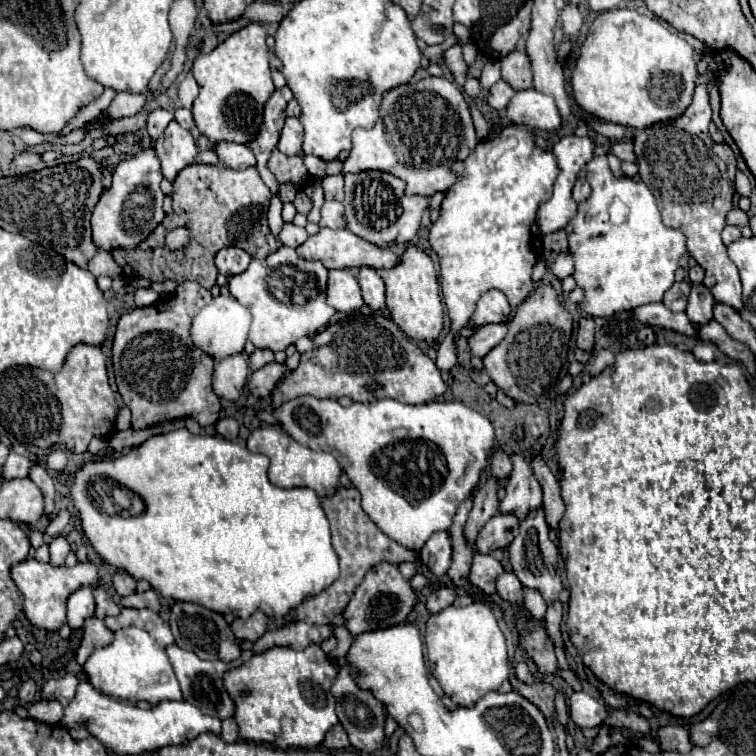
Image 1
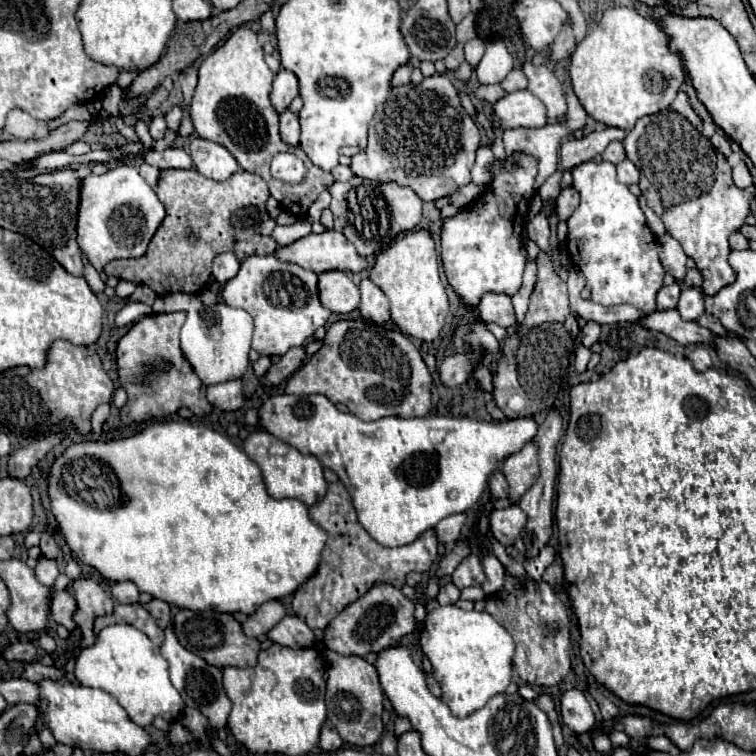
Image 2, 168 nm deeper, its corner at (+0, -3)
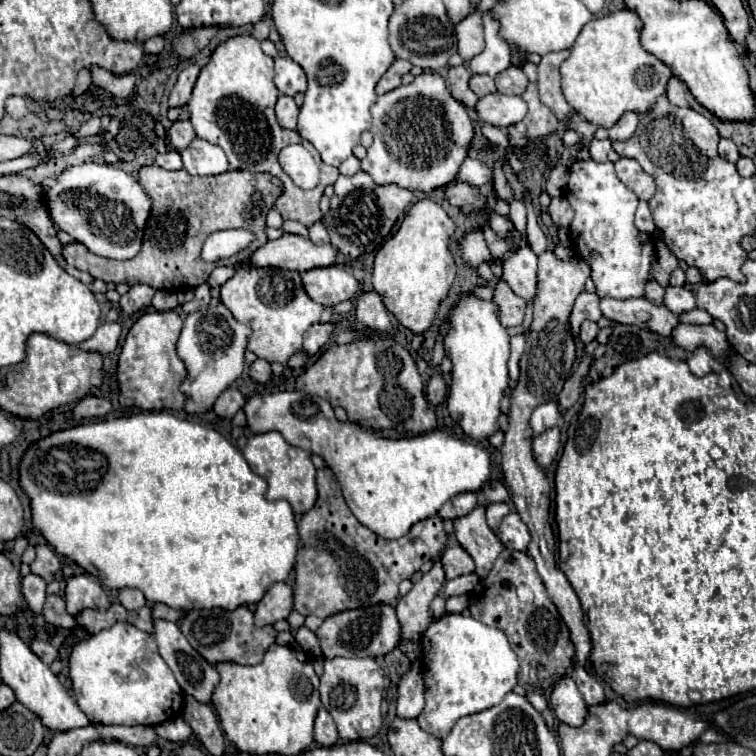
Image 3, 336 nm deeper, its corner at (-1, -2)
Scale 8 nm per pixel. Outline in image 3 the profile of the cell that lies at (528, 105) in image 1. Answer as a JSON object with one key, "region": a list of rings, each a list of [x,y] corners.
{"region":[[[500,92],[488,94],[480,98],[476,104],[476,116],[492,126],[508,128],[512,124],[522,122],[522,118],[528,112],[528,104],[522,96],[504,96]]]}

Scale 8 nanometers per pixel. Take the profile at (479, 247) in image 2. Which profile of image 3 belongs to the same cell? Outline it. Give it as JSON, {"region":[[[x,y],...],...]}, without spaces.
{"region":[[[480,230],[464,232],[464,236],[458,240],[458,246],[460,246],[460,256],[462,256],[464,264],[470,268],[478,268],[482,262],[492,264],[492,260],[494,260]]]}

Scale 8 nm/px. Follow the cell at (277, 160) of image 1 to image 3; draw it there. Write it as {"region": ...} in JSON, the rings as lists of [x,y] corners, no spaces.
{"region":[[[248,34],[232,36],[214,50],[210,62],[200,70],[192,98],[188,100],[186,108],[190,112],[190,122],[196,134],[202,140],[220,146],[226,152],[228,162],[234,170],[268,172],[282,180],[284,190],[278,196],[274,208],[282,214],[284,220],[298,220],[304,226],[312,226],[322,218],[318,204],[324,194],[324,188],[336,182],[338,168],[324,164],[316,148],[308,144],[310,154],[320,164],[320,184],[310,192],[304,192],[282,172],[282,168],[278,166],[278,152],[288,144],[304,144],[304,140],[300,138],[298,132],[284,130],[278,124],[274,116],[274,106],[280,94],[272,78],[274,78],[274,60],[260,50],[260,42]]]}

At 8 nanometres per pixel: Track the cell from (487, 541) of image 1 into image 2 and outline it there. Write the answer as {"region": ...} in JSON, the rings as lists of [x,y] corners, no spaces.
{"region":[[[511,505],[507,509],[495,509],[489,519],[493,537],[503,545],[513,545],[517,535],[523,531],[525,523],[527,515],[517,505]]]}

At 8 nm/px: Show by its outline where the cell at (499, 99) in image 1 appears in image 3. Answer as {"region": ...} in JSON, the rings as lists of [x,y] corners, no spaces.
{"region":[[[474,74],[474,76],[470,78],[470,88],[472,88],[472,92],[476,92],[478,96],[486,96],[486,94],[496,92],[494,78],[490,78],[490,76],[480,76],[480,74]]]}

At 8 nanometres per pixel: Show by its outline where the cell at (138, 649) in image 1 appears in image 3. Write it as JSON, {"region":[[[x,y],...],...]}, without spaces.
{"region":[[[116,622],[116,626],[100,630],[74,646],[70,654],[70,680],[78,706],[94,724],[156,726],[176,718],[184,704],[184,694],[172,670],[158,654],[154,638],[126,622]]]}

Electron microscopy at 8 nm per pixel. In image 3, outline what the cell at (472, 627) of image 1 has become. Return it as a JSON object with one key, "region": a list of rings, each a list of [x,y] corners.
{"region":[[[444,614],[432,620],[420,638],[420,650],[426,668],[426,708],[418,716],[418,724],[436,738],[446,738],[458,718],[498,704],[516,686],[518,658],[506,634],[472,616]]]}

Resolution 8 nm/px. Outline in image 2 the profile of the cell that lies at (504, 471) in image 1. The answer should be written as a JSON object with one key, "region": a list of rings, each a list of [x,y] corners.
{"region":[[[493,473],[491,479],[489,479],[489,489],[491,489],[491,499],[503,499],[507,497],[507,481],[505,481],[505,475],[503,473]]]}

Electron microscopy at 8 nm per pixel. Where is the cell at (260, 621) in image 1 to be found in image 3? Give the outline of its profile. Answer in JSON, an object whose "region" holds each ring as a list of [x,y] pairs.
{"region":[[[276,582],[268,588],[254,612],[254,624],[258,628],[288,618],[292,612],[292,588],[284,582]]]}

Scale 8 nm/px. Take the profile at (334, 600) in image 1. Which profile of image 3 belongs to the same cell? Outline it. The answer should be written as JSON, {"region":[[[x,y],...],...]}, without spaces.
{"region":[[[318,470],[316,482],[318,500],[298,522],[302,540],[294,566],[294,608],[302,616],[318,616],[320,620],[326,620],[328,616],[350,608],[378,602],[394,604],[398,600],[398,584],[418,572],[426,560],[438,558],[446,548],[448,536],[444,534],[442,518],[438,514],[436,518],[426,518],[412,526],[400,540],[384,540],[362,526],[348,510],[332,470]]]}

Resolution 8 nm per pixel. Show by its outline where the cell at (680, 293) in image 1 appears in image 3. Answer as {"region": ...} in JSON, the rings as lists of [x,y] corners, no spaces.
{"region":[[[656,280],[648,282],[648,286],[646,286],[646,298],[648,298],[650,302],[656,302],[658,306],[664,302],[664,292],[666,292],[666,288],[660,286]]]}

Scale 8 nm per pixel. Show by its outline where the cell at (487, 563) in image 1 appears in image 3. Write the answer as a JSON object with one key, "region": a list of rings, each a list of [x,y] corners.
{"region":[[[450,546],[442,554],[442,562],[446,568],[446,578],[458,578],[462,574],[472,574],[476,570],[474,560],[462,546]]]}

